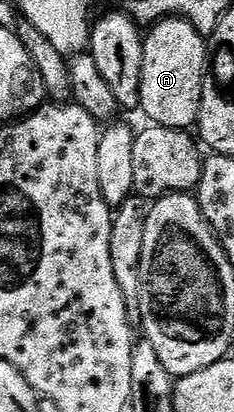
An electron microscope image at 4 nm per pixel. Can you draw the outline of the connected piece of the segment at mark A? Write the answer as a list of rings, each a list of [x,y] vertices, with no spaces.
[[[186,18],[159,21],[146,33],[139,87],[139,108],[152,125],[191,130],[199,119],[203,79],[209,71],[209,44]]]

